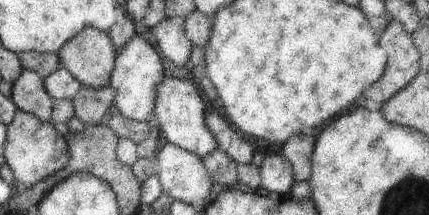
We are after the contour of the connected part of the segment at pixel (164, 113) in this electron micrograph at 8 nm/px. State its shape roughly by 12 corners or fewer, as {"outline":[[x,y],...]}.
{"outline":[[181,78],[164,80],[153,114],[161,142],[201,158],[219,148],[205,102]]}

